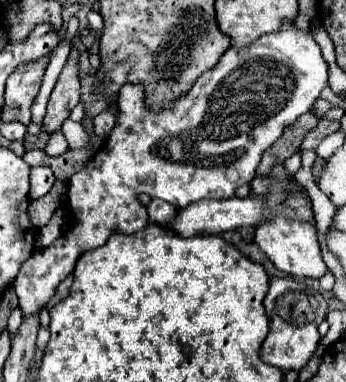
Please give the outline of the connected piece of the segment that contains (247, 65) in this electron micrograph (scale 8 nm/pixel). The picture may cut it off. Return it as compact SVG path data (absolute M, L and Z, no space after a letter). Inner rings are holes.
M284 20L278 32L264 34L264 36L256 38L250 46L244 46L244 48L228 48L228 50L224 52L224 56L220 58L220 62L218 62L212 70L208 70L206 74L202 74L202 78L196 80L196 84L192 86L192 90L190 90L186 96L178 98L178 100L172 104L170 110L162 110L162 112L152 112L152 110L148 110L146 104L144 104L144 96L142 96L142 94L144 94L144 88L142 88L142 86L132 86L132 84L124 86L124 88L120 90L120 96L118 96L118 106L120 106L118 124L116 124L114 130L110 132L110 136L108 136L108 140L104 142L104 146L96 152L96 156L92 158L92 162L90 162L84 170L76 172L76 174L68 180L68 208L70 208L70 212L74 214L74 220L76 220L74 226L72 226L72 230L68 230L64 236L60 236L56 242L52 242L52 244L48 246L48 250L44 250L42 254L34 254L34 256L22 266L22 270L20 270L20 274L18 274L18 278L16 278L16 294L18 294L18 298L20 298L22 318L30 318L30 316L38 314L38 312L54 298L54 294L56 294L56 290L58 290L58 284L72 272L72 268L76 266L76 260L78 260L78 256L80 256L82 252L92 250L92 248L96 248L96 246L102 246L102 244L110 238L112 232L134 234L134 232L142 230L142 228L148 224L149 217L146 208L138 201L138 194L146 192L148 196L160 198L160 200L164 200L164 202L168 202L168 204L172 204L172 206L178 206L178 208L180 208L180 206L188 206L188 202L198 202L198 200L202 200L202 198L214 198L214 200L232 198L232 196L234 196L234 190L236 190L238 186L252 182L252 178L256 176L256 166L258 166L258 162L260 162L260 158L262 158L262 152L264 152L268 146L272 146L272 144L282 136L282 132L284 132L286 126L294 124L298 116L310 112L314 100L320 96L320 90L322 90L326 84L328 84L328 66L326 66L326 62L324 62L324 58L322 58L320 46L316 44L312 32L298 30L294 22Z

